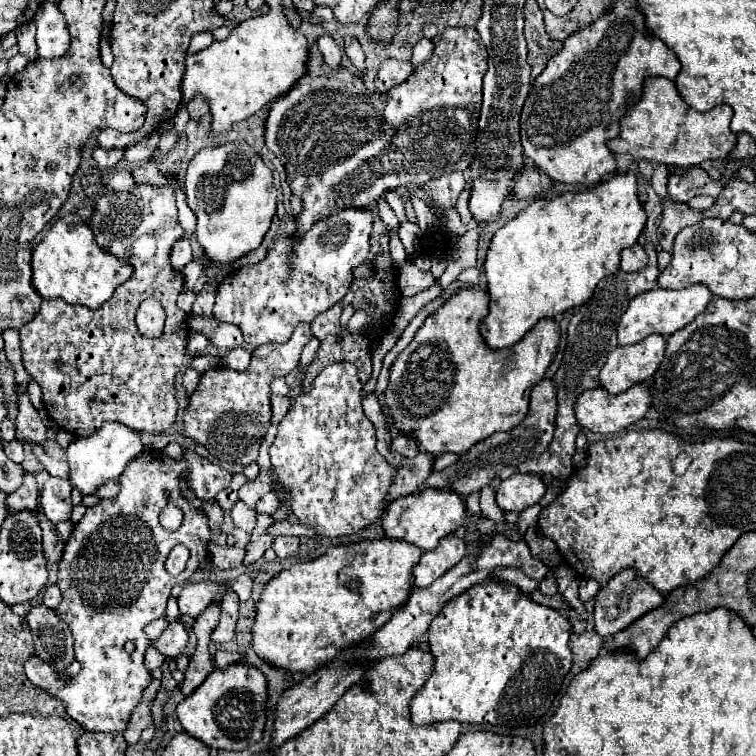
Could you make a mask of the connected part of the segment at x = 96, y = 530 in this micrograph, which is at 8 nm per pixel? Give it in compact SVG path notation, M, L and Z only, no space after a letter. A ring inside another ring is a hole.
M146 450L126 466L120 476L118 496L86 508L86 514L74 526L64 546L64 562L60 562L58 574L58 588L64 600L56 612L72 630L74 652L82 670L78 676L66 680L38 658L30 658L24 668L28 680L60 698L66 704L68 716L84 730L118 734L126 730L130 712L140 704L142 692L150 684L150 672L144 666L144 652L148 646L144 626L164 616L174 584L194 574L208 556L210 528L202 512L196 508L182 510L184 522L174 532L164 530L158 522L168 502L164 490L172 494L174 504L186 504L182 502L180 490L182 476L198 500L214 500L214 496L232 482L230 472L210 464L196 452L188 452L184 462L176 462L164 452ZM176 544L184 544L190 550L190 560L180 576L170 576L164 562ZM126 640L134 642L132 654L124 650Z

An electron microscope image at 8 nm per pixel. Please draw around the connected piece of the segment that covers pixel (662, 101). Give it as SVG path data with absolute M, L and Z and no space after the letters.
M648 78L648 82L644 84L640 102L632 106L622 118L620 138L610 140L608 148L614 154L630 154L636 160L648 160L652 164L674 164L682 168L698 166L704 160L724 160L736 146L736 134L732 134L730 130L730 118L732 118L732 108L728 104L720 104L708 112L696 112L680 98L676 84L672 80Z

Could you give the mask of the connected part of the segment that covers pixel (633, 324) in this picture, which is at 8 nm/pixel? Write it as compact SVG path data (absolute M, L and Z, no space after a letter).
M688 286L684 290L662 290L654 288L648 294L640 294L640 298L632 298L628 310L622 314L618 324L618 346L630 346L644 340L650 334L670 336L684 326L688 326L704 306L712 300L712 292L706 286Z

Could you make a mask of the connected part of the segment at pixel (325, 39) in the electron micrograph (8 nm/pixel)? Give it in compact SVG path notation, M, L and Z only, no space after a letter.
M328 34L320 36L320 38L318 38L318 48L320 48L324 60L326 60L330 66L340 66L342 50L340 50L338 42L336 42L332 36L328 36Z

